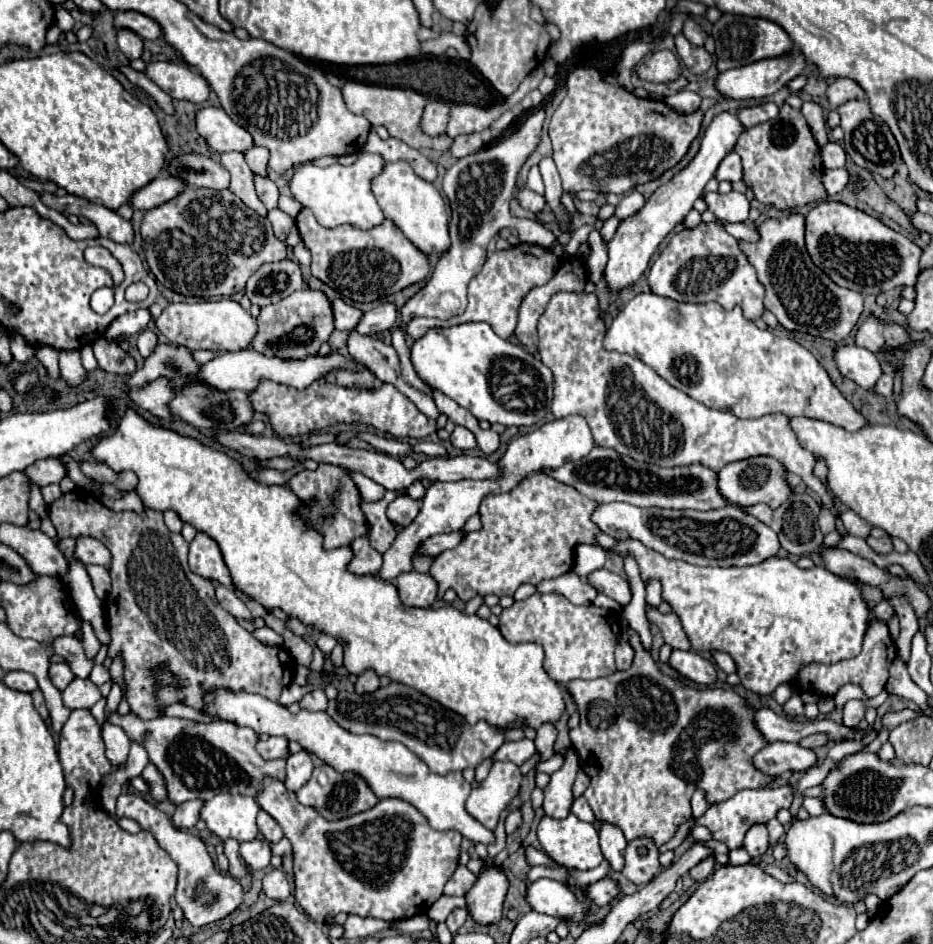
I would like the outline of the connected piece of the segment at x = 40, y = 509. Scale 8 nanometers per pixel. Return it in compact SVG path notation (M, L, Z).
M32 481L29 482L29 485L29 508L31 508L33 512L37 512L39 518L45 518L45 516L47 516L47 504L45 504L45 500L43 500L43 496L41 496L41 488Z

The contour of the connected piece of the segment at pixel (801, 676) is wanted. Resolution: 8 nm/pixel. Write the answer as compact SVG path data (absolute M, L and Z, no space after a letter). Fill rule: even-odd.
M873 620L869 624L867 634L865 634L863 650L861 650L861 654L857 658L841 660L841 662L831 664L831 666L825 666L825 664L809 664L809 666L805 666L797 674L797 678L793 682L795 682L795 686L799 690L815 690L815 692L821 692L825 696L833 696L843 684L857 684L866 696L875 697L885 689L889 678L889 666L895 660L895 656L897 656L897 648L895 648L893 638L889 636L887 624Z

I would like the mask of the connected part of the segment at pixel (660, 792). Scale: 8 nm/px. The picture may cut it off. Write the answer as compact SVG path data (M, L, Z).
M629 626L623 628L623 640L635 650L631 668L595 680L571 680L567 684L567 690L581 712L581 724L573 728L569 736L581 768L591 776L583 796L597 820L617 824L627 840L649 836L657 846L663 846L673 838L677 826L689 818L689 802L695 790L703 790L709 804L719 804L739 790L767 788L779 776L767 776L751 764L759 748L765 748L769 742L759 736L759 728L755 728L755 720L751 720L755 708L745 698L729 688L689 688L663 674L651 654L643 648L639 634Z

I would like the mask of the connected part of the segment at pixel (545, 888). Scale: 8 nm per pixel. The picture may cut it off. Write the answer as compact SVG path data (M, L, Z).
M539 878L537 882L529 884L525 890L525 902L541 914L559 916L559 918L575 918L581 922L585 918L585 904L577 900L571 888L563 882L551 878Z

